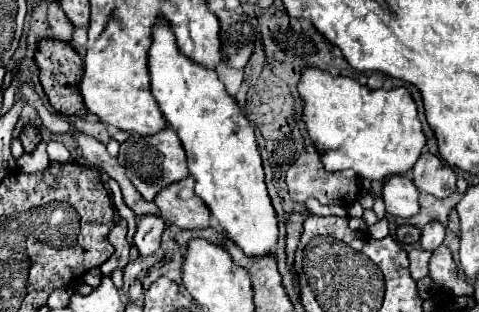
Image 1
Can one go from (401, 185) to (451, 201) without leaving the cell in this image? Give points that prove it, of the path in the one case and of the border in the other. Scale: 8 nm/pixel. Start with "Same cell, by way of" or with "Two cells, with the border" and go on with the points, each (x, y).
Two cells, with the border (396, 217), (411, 218), (412, 216), (416, 216), (420, 209), (420, 193)

